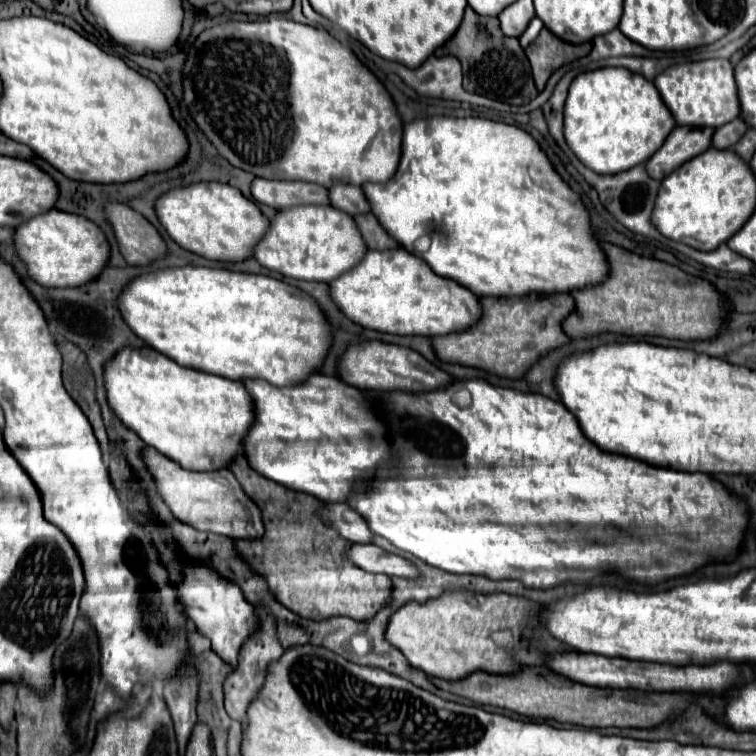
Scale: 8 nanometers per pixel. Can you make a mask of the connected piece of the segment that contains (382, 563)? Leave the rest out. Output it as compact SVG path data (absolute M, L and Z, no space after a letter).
M353 545L347 555L351 563L363 571L397 575L397 577L413 577L413 573L417 573L415 565L411 565L407 559L387 553L375 545Z

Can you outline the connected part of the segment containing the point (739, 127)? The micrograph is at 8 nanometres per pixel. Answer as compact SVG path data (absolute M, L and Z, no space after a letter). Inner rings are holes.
M739 117L725 123L725 125L721 125L721 127L717 127L715 133L713 133L713 139L711 139L711 147L715 147L715 149L731 149L743 137L745 129L747 129L747 125Z

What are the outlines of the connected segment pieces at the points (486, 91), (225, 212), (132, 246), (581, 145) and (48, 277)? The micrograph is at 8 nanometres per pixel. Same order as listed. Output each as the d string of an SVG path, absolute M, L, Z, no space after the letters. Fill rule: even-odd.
M471 7L465 9L465 17L455 35L435 51L435 55L453 55L463 65L463 85L471 93L497 99L509 105L523 105L537 97L537 89L531 77L531 67L515 37L501 33L497 17L481 17Z
M199 181L185 187L173 187L157 197L155 213L169 237L187 251L215 261L243 261L253 249L253 241L265 233L267 217L257 205L241 195L239 189L219 181Z
M107 203L105 215L113 227L119 251L129 265L147 265L165 253L165 243L157 229L129 205Z
M603 67L577 75L565 101L563 135L575 157L599 175L641 165L653 155L675 127L653 83L639 73L621 67Z
M59 209L45 211L15 227L13 243L33 281L43 287L73 287L97 277L107 263L109 243L103 231L89 219Z

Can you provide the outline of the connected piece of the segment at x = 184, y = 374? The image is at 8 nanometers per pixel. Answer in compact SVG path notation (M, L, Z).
M123 347L103 365L103 385L109 409L119 421L137 433L145 445L177 461L183 469L223 469L233 455L241 453L241 433L245 433L245 425L249 425L249 397L245 397L239 381L181 367L151 347Z

